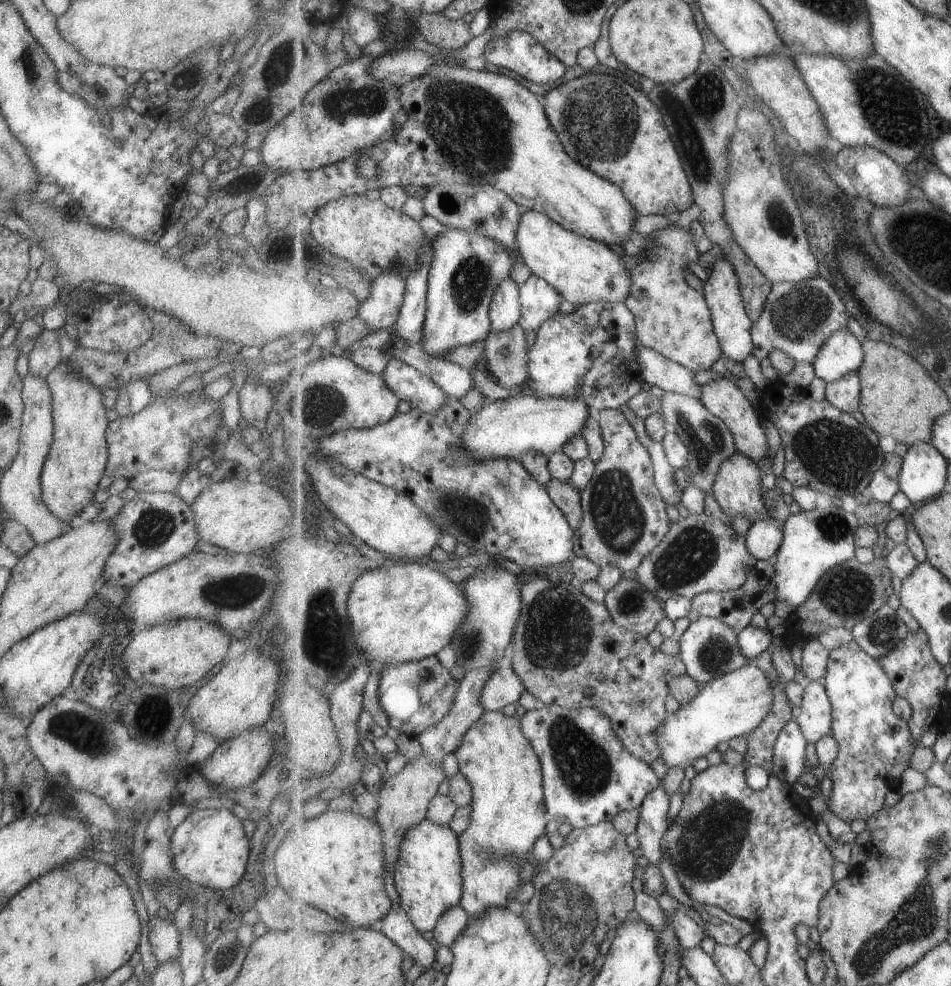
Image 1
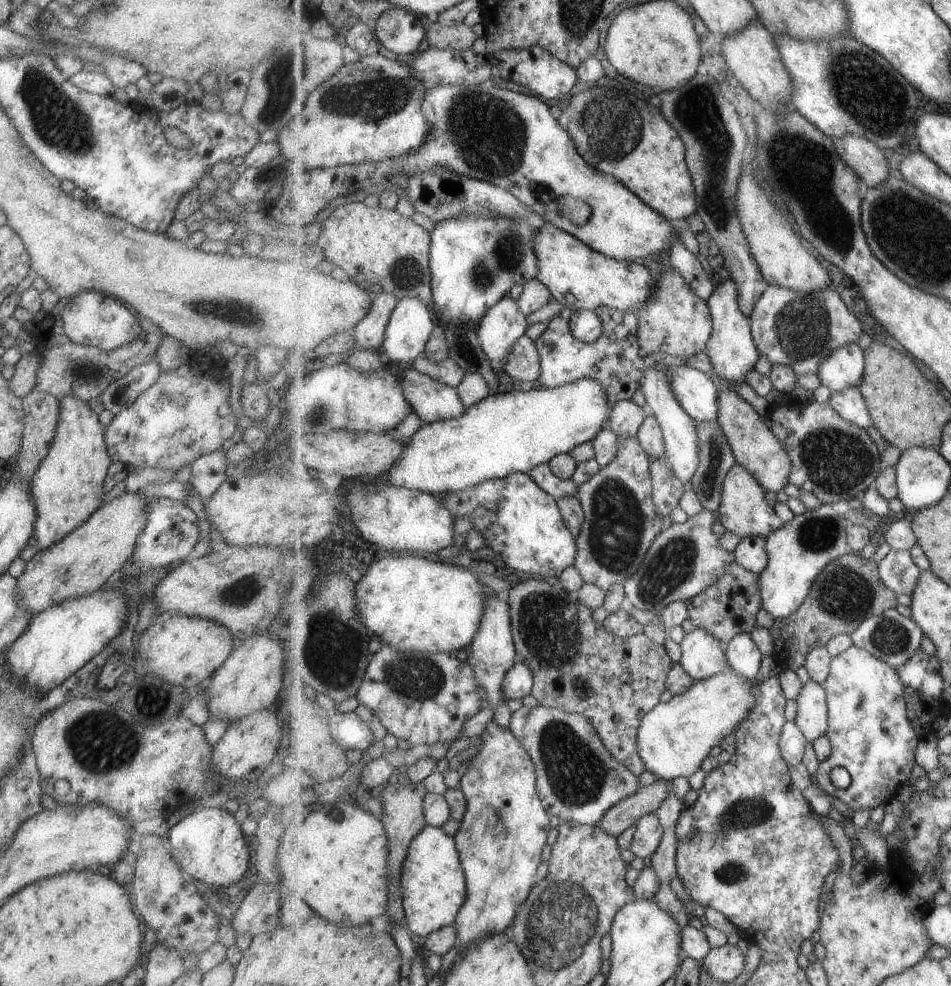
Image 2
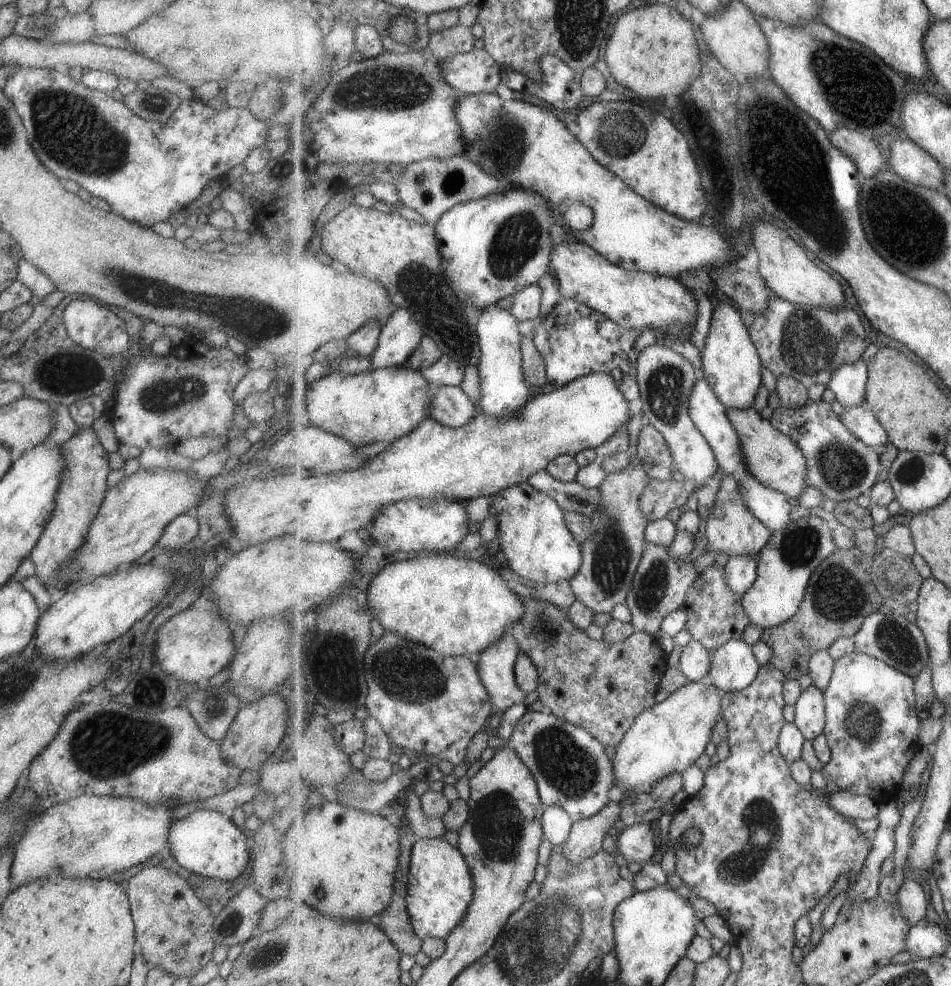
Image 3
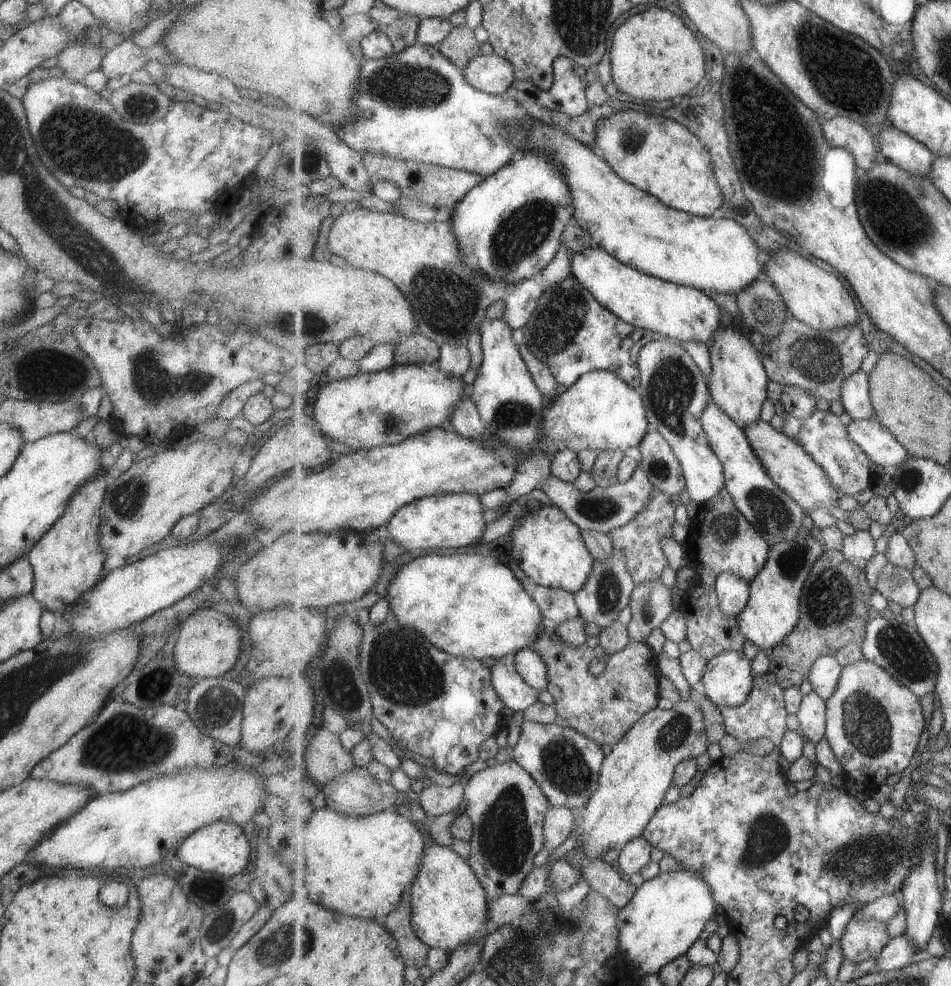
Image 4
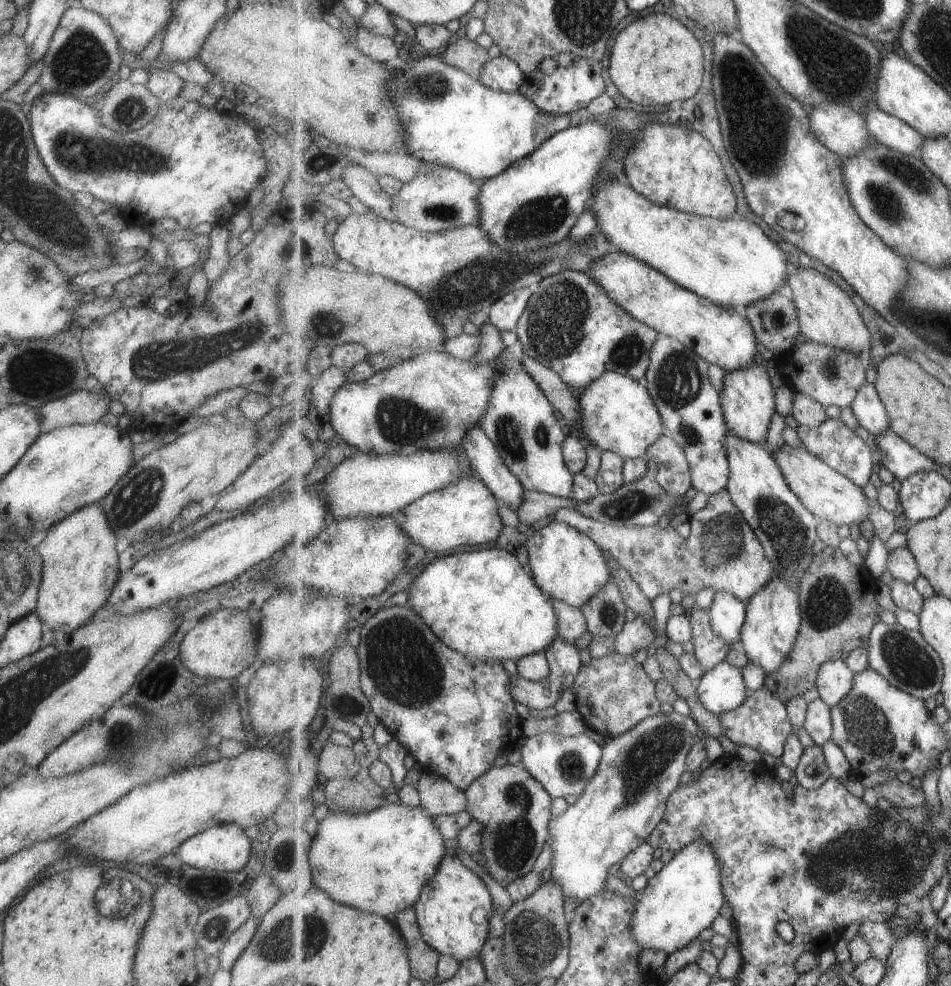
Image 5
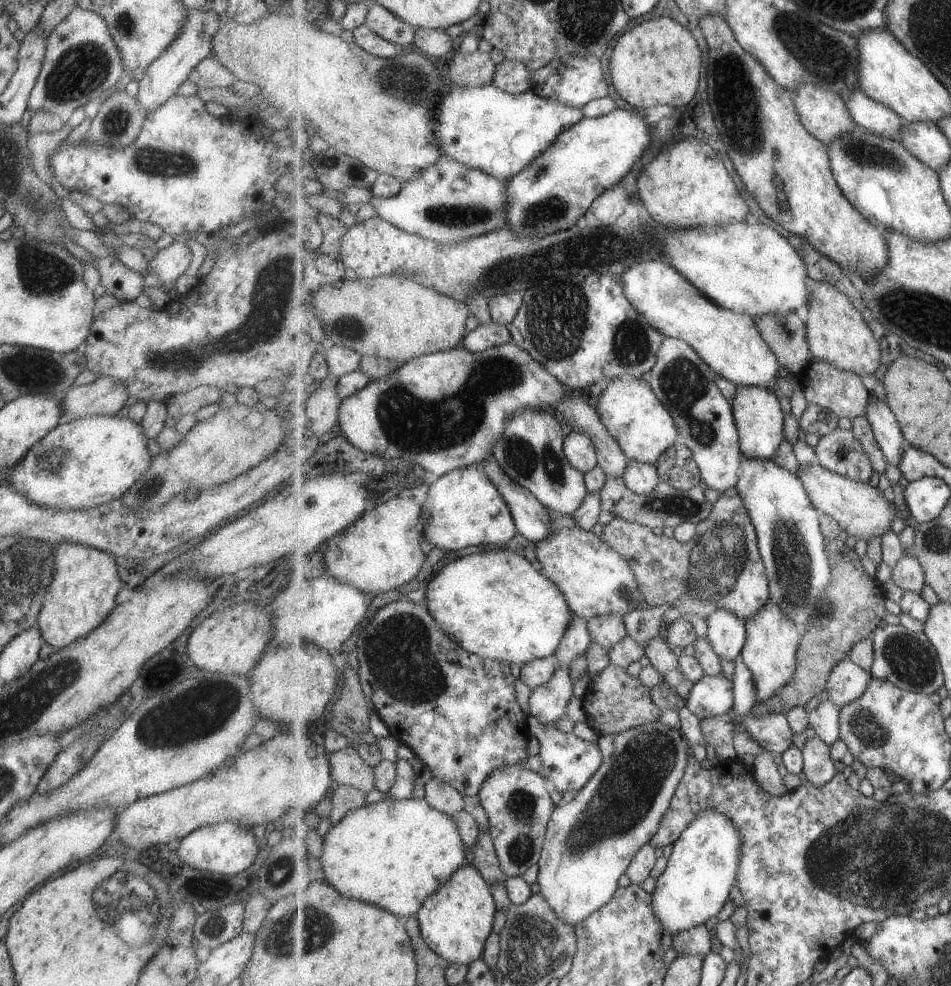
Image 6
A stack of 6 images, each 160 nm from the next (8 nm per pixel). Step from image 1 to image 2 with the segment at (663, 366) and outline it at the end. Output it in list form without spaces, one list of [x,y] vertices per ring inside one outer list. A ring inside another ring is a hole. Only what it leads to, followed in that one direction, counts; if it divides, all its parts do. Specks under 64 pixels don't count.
[[[685,363],[667,367],[666,372],[683,408],[697,421],[717,423],[720,388],[709,375]]]

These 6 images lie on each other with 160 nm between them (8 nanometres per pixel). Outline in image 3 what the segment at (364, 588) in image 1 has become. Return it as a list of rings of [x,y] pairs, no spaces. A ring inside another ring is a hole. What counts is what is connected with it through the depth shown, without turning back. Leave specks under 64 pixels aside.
[[[425,553],[421,557],[393,561],[378,572],[367,588],[367,610],[370,613],[373,610],[373,616],[385,632],[397,633],[445,656],[468,657],[469,654],[481,654],[492,644],[502,641],[512,626],[524,619],[527,605],[490,566],[457,558],[453,553]]]

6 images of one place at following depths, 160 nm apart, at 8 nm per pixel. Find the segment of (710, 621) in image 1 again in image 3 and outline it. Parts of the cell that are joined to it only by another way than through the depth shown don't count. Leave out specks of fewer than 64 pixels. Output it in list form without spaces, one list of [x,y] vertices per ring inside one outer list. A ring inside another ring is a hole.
[[[693,639],[682,649],[679,668],[691,682],[707,680],[712,665],[713,651],[709,650],[699,639]]]

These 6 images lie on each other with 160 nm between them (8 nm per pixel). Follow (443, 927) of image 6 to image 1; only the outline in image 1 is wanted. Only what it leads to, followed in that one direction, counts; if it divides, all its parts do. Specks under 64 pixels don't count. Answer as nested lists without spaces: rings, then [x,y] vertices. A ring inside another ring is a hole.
[[[426,819],[408,832],[401,846],[394,879],[401,906],[421,933],[431,936],[441,916],[449,912],[449,908],[461,905],[465,884],[462,871],[460,836],[451,826]]]

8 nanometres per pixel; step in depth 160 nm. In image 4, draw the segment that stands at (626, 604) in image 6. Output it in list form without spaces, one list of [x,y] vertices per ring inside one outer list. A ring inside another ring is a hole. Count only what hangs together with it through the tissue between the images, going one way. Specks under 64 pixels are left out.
[[[542,505],[536,512],[530,509],[529,512],[527,516],[519,517],[510,533],[515,560],[537,585],[559,587],[573,595],[581,592],[596,567],[582,529],[556,505]]]

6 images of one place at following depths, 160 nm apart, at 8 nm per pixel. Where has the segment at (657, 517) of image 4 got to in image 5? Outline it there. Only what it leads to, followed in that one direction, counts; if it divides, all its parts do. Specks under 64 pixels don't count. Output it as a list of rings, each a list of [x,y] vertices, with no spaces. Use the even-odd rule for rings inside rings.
[[[727,490],[709,497],[705,507],[689,519],[692,532],[691,537],[687,540],[678,536],[675,528],[665,524],[615,527],[581,516],[577,510],[569,510],[569,508],[559,508],[551,519],[559,520],[585,532],[606,552],[611,552],[611,556],[621,564],[621,568],[625,568],[633,576],[641,591],[651,601],[661,594],[669,594],[669,590],[673,589],[679,589],[683,595],[695,594],[697,596],[703,588],[713,588],[715,592],[729,592],[747,603],[761,588],[765,588],[769,584],[769,580],[773,580],[773,564],[765,554],[764,545],[759,541],[754,529],[745,519],[744,513],[733,502],[733,498]]]

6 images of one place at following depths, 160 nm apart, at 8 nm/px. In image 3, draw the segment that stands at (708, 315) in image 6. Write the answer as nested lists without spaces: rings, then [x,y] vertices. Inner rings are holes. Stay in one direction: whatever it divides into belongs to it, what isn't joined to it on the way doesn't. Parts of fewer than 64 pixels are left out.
[[[574,240],[559,243],[551,252],[549,271],[557,278],[563,297],[571,297],[578,303],[590,306],[593,310],[605,313],[611,320],[628,329],[663,329],[673,330],[689,323],[695,323],[699,304],[693,290],[679,282],[677,277],[657,276],[643,271],[628,271],[621,265],[607,260],[596,248],[586,242]]]

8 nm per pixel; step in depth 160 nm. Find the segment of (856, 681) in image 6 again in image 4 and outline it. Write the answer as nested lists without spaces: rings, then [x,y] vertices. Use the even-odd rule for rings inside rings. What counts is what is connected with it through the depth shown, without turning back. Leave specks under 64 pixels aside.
[[[823,655],[812,666],[810,682],[812,688],[826,701],[832,698],[840,686],[845,666],[835,655]]]

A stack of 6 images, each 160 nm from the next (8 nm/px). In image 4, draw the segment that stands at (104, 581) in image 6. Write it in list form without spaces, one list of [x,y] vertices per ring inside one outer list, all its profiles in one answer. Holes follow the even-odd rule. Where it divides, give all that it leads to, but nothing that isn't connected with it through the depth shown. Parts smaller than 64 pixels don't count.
[[[99,474],[81,484],[81,488],[73,492],[71,500],[67,502],[55,524],[27,552],[26,560],[33,574],[30,594],[43,609],[53,612],[58,618],[63,616],[69,604],[73,606],[79,596],[89,592],[89,588],[93,588],[103,578],[103,563],[106,557],[99,544],[99,524],[107,487],[104,479],[106,475]]]

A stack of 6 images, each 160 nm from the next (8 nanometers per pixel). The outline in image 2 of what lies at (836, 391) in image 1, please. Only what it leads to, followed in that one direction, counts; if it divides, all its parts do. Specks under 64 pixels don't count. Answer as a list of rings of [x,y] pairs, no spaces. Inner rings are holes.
[[[859,386],[831,393],[829,402],[842,417],[854,422],[857,426],[864,429],[874,426],[868,404]]]

